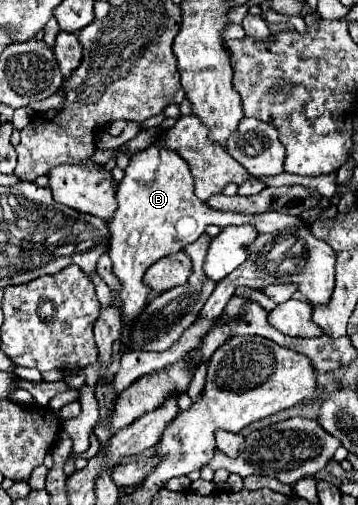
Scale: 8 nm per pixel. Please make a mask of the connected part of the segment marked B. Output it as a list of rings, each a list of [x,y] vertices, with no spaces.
[[[158,144],[148,146],[146,150],[134,154],[130,158],[128,168],[124,170],[124,178],[118,184],[116,192],[118,208],[108,222],[110,228],[110,246],[108,254],[112,258],[112,272],[120,280],[122,288],[118,292],[120,312],[122,312],[122,330],[120,340],[126,346],[132,336],[134,322],[148,306],[150,288],[144,284],[146,270],[168,254],[176,254],[184,250],[190,242],[198,240],[208,224],[228,226],[228,224],[244,224],[252,222],[262,232],[276,232],[282,228],[302,228],[308,224],[292,214],[284,212],[264,212],[254,216],[234,214],[234,212],[218,212],[208,208],[194,196],[194,182],[188,170],[188,164],[172,150],[166,150]]]

